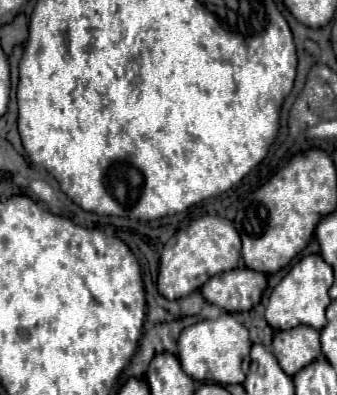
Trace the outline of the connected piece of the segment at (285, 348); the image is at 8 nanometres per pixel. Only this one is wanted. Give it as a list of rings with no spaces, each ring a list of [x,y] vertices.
[[[297,326],[277,332],[273,338],[273,354],[287,376],[297,374],[321,356],[319,332],[311,326]]]

